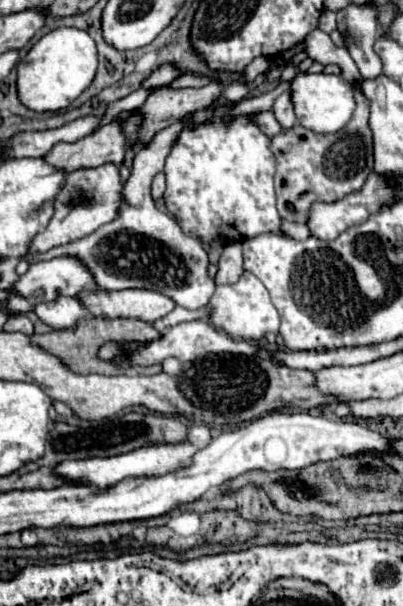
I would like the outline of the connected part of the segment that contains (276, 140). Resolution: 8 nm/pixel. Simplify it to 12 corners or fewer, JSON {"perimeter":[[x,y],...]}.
{"perimeter":[[367,97],[335,133],[269,139],[279,215],[359,191],[373,171]]}

